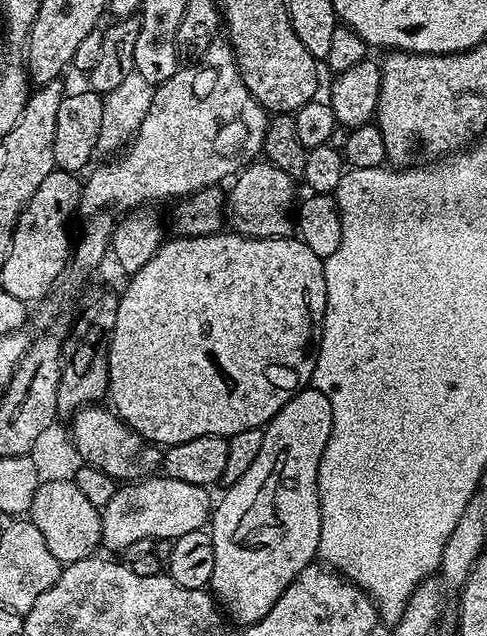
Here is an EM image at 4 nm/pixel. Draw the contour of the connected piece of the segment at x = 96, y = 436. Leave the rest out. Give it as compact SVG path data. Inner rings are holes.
M88 407L80 410L69 425L70 435L75 440L77 451L84 462L105 471L123 483L154 474L161 465L160 450L154 444L144 441L110 408L107 408L108 410L99 408L103 407Z

